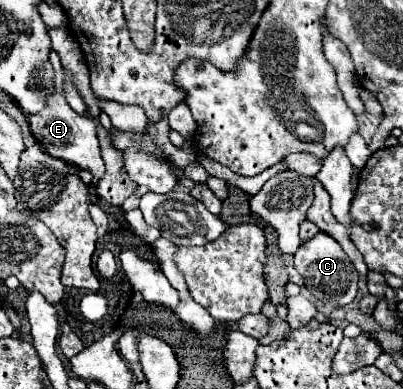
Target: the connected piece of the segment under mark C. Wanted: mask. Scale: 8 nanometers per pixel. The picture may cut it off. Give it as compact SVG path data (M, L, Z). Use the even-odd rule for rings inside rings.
M319 232L311 240L303 242L297 252L295 252L295 268L303 276L305 286L311 290L311 294L325 302L331 304L333 308L345 306L353 302L357 294L357 272L349 260L349 256L343 252L343 248L331 238L327 232Z

